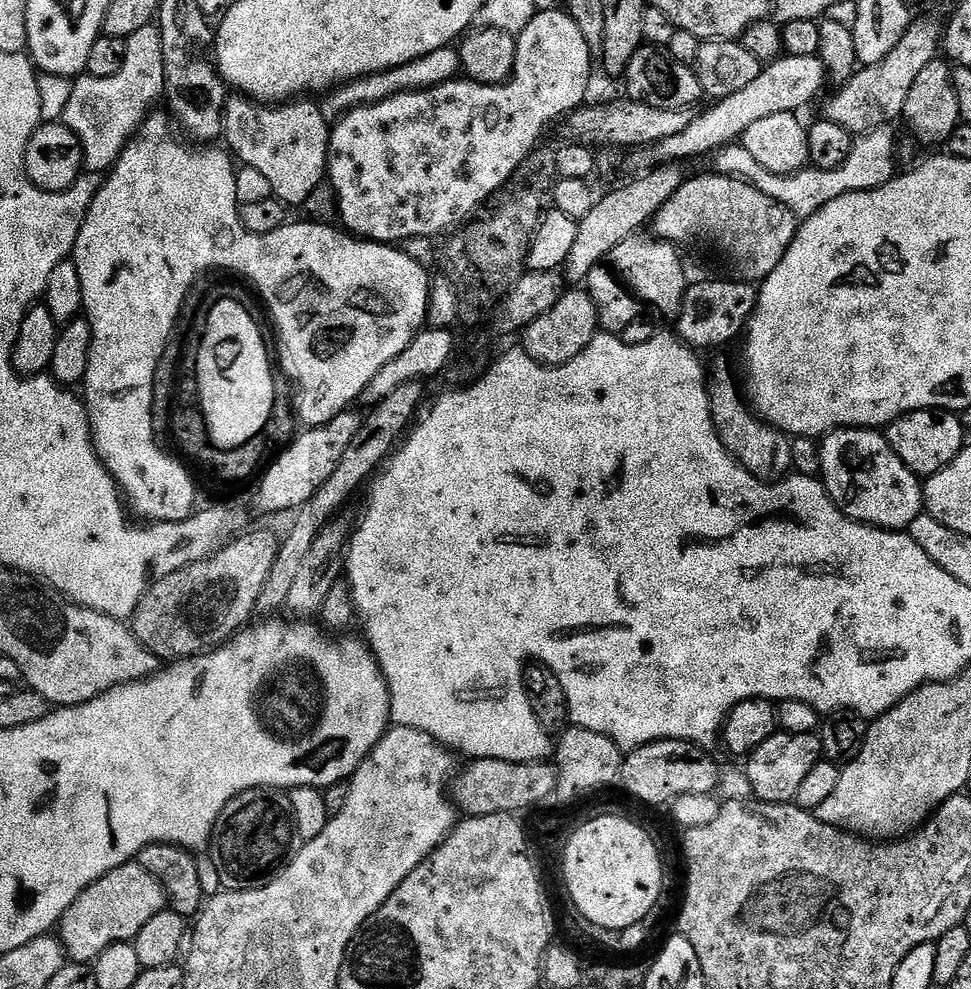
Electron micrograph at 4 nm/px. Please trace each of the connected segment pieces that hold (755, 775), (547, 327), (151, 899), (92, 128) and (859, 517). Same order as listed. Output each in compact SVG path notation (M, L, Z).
M777 730L770 738L766 738L766 742L762 742L762 746L758 746L758 750L754 750L746 758L746 775L753 797L762 804L793 803L803 780L821 759L819 735L790 734Z
M568 290L562 298L558 298L558 302L554 302L554 306L550 306L550 310L546 310L546 314L534 318L534 322L523 329L522 350L530 358L534 358L534 362L543 364L546 368L557 368L578 358L578 354L582 354L582 350L586 350L598 335L599 328L600 319L594 298L590 298L587 290Z
M123 864L118 866L118 870L110 870L110 874L98 878L98 882L74 898L74 906L66 910L59 922L58 939L71 963L91 965L102 950L135 941L142 926L165 908L162 886L158 886L140 864Z
M155 23L142 26L142 30L130 34L126 40L126 63L122 70L110 78L94 78L81 75L72 85L70 102L62 119L78 138L84 155L83 167L92 172L107 173L116 165L116 159L124 153L128 141L136 135L137 128L153 111L152 103L164 94L164 63L162 62L162 38Z
M836 428L819 441L819 479L830 499L852 520L886 528L890 532L908 529L924 512L921 477L915 476L894 454L887 435L875 428Z

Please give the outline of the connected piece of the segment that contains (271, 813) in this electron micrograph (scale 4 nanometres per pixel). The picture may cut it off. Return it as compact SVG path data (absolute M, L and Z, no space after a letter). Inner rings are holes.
M271 788L246 790L224 807L214 826L210 864L218 870L221 889L230 892L254 890L266 886L280 873L297 844L291 795Z

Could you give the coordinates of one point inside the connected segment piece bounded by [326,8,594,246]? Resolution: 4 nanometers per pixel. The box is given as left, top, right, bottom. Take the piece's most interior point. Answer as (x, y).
(421, 163)

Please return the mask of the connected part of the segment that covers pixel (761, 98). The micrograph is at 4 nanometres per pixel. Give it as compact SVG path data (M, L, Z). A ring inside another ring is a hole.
M819 55L812 57L781 56L761 69L758 78L754 79L745 89L729 98L717 101L712 108L700 112L694 122L673 138L663 139L651 147L655 165L678 164L680 160L688 160L698 156L718 152L743 137L751 123L759 119L770 118L773 114L794 112L799 113L826 85L824 64Z

